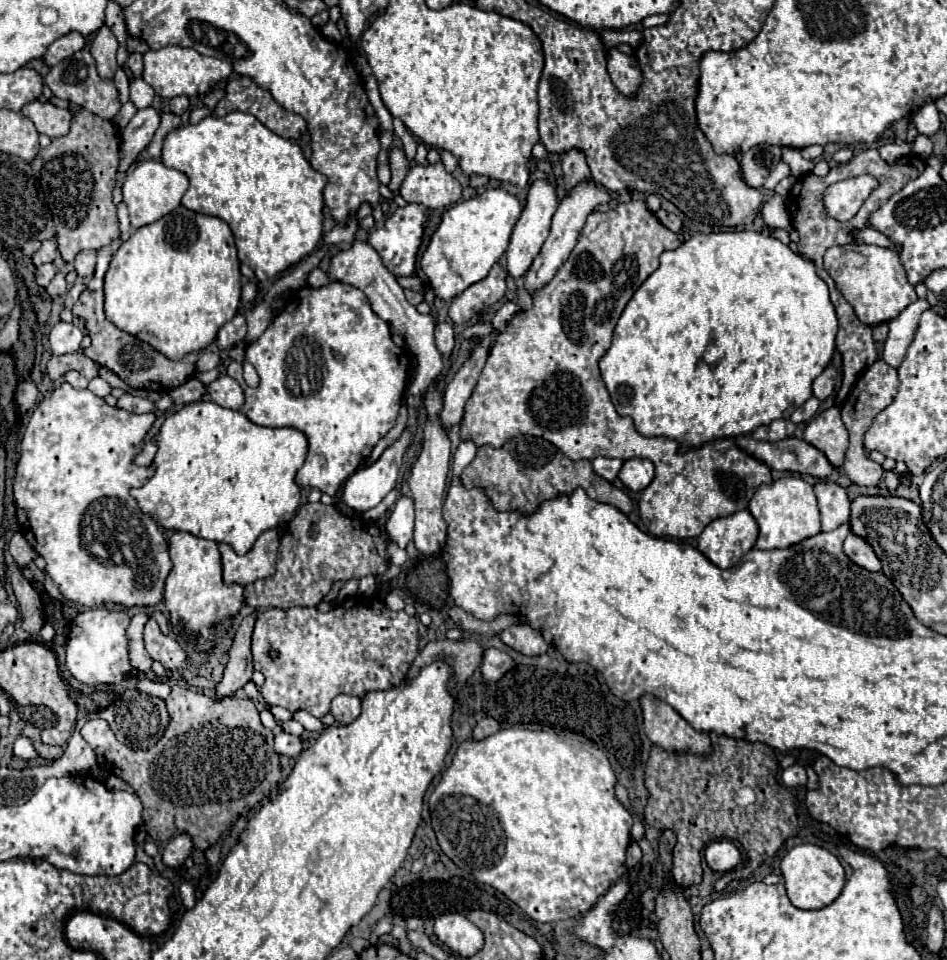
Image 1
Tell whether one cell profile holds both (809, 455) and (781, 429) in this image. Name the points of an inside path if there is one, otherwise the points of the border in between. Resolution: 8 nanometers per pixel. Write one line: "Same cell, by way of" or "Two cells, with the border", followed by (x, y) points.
Two cells, with the border (751, 435), (755, 440), (760, 440), (763, 442), (778, 442), (779, 440), (784, 440), (785, 438), (792, 437)

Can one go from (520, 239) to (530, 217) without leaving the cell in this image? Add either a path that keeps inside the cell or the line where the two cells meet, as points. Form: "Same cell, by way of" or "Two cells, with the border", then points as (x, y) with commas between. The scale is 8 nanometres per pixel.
Same cell, by way of (524, 234)

